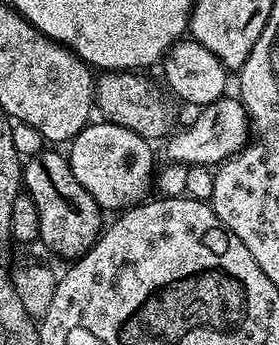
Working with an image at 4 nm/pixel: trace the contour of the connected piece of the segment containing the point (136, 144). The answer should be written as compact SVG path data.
M93 121L71 140L67 156L73 175L90 193L100 210L121 211L142 202L148 196L150 187L152 190L156 165L151 147L148 140L121 125Z

